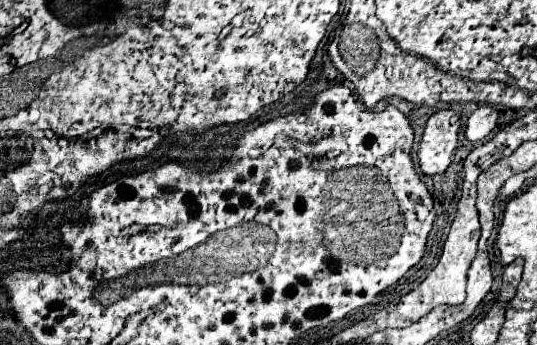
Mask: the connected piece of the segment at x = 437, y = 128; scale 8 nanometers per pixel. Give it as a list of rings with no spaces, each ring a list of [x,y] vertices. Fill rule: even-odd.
[[[441,109],[429,117],[419,143],[419,167],[425,175],[443,173],[449,167],[459,127],[459,115],[451,109]]]

